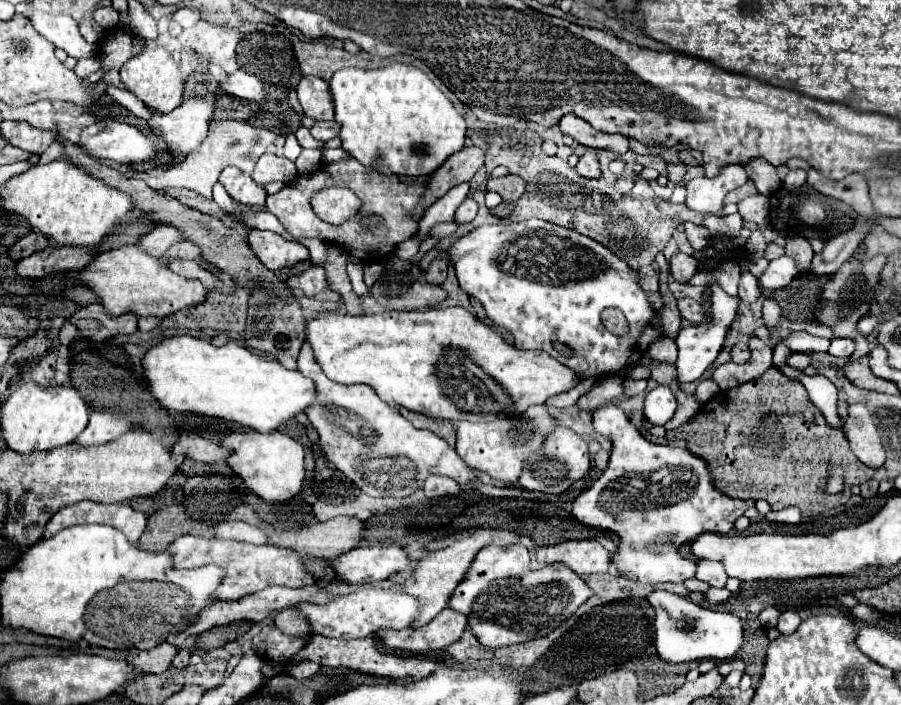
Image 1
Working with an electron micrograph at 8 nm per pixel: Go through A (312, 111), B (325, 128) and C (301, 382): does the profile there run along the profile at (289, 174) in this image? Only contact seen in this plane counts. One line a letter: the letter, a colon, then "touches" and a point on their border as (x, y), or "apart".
A: apart
B: apart
C: apart

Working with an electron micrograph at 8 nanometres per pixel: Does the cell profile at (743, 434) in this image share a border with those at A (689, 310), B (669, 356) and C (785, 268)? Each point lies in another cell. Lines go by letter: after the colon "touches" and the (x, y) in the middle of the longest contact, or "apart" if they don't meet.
A: apart
B: apart
C: apart

